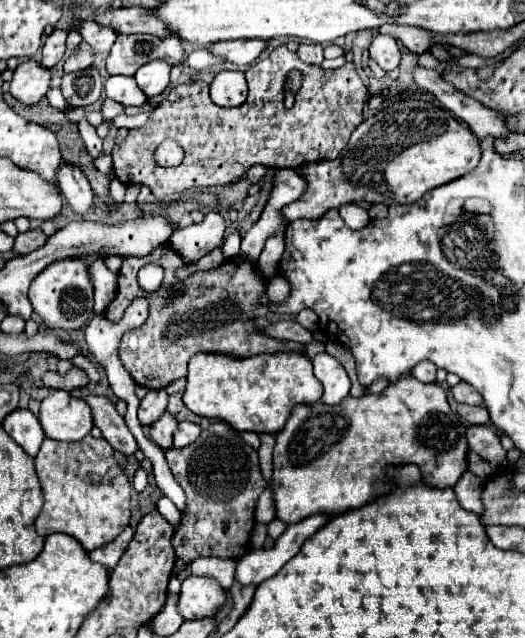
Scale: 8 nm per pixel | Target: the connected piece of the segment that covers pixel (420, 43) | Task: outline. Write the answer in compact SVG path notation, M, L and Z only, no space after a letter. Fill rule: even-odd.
M383 25L379 27L379 33L391 35L395 39L401 39L411 51L423 53L431 47L431 35L425 29L419 27L409 27L409 25Z

